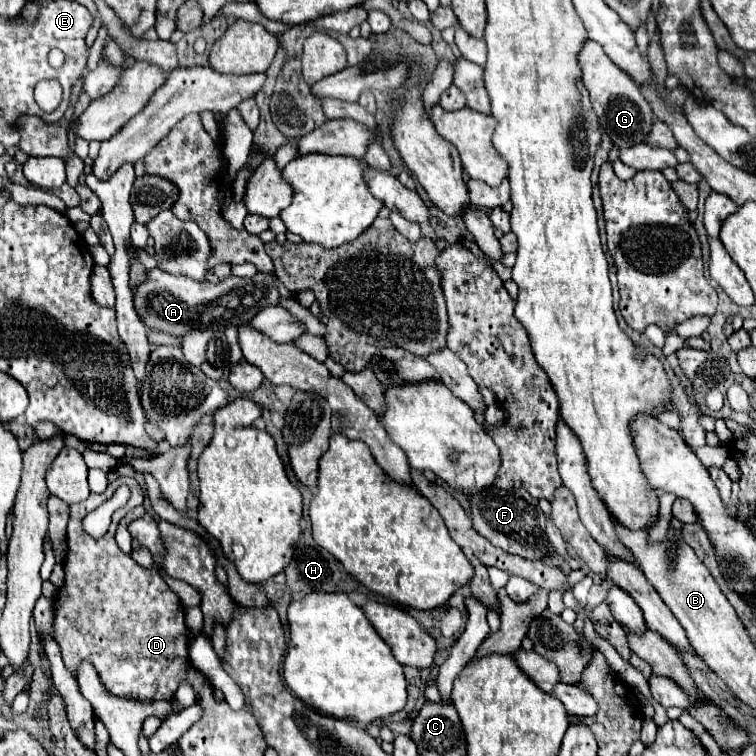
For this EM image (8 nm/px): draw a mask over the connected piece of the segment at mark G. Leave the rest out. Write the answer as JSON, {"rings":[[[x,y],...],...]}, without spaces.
{"rings":[[[588,39],[582,45],[578,53],[578,65],[582,69],[582,79],[590,93],[594,113],[598,115],[598,123],[616,145],[610,151],[610,159],[614,161],[618,157],[618,147],[628,147],[628,145],[646,141],[646,135],[650,133],[650,127],[652,127],[652,109],[642,97],[640,87],[630,79],[626,71],[618,69],[618,65],[610,61],[610,57],[604,53],[604,49],[598,43]]]}

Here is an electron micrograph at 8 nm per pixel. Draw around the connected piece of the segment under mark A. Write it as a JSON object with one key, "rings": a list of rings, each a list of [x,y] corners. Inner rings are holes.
{"rings":[[[152,269],[134,291],[134,305],[142,323],[152,331],[168,333],[174,337],[184,337],[186,333],[190,333],[190,329],[224,331],[228,325],[244,325],[264,307],[278,305],[278,299],[280,293],[274,285],[272,275],[268,273],[256,273],[250,279],[228,277],[214,285],[210,281],[198,283],[190,277]]]}

